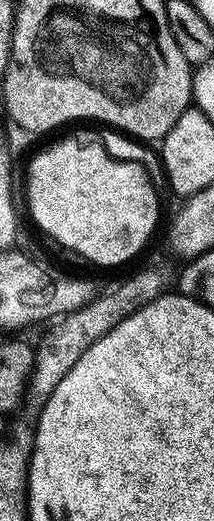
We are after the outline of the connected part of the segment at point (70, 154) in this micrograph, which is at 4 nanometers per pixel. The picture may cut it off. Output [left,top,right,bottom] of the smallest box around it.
[28,137,160,265]

